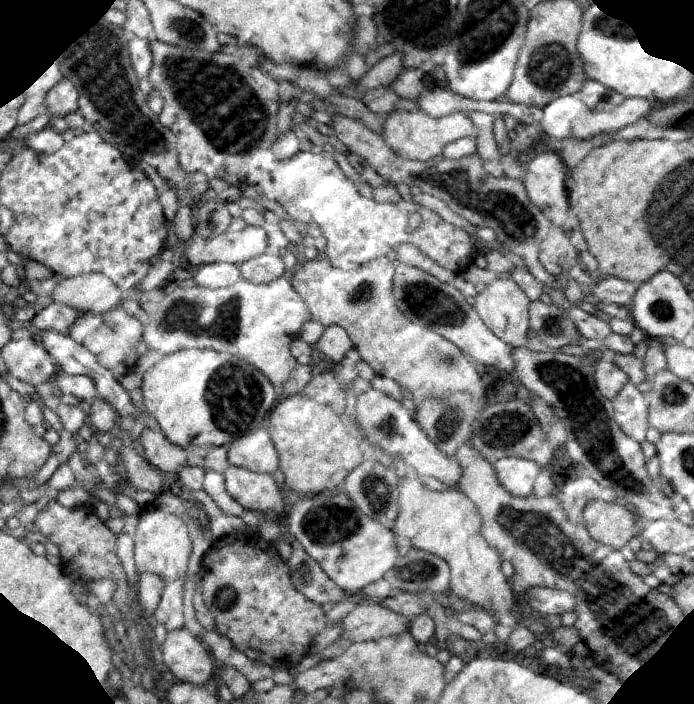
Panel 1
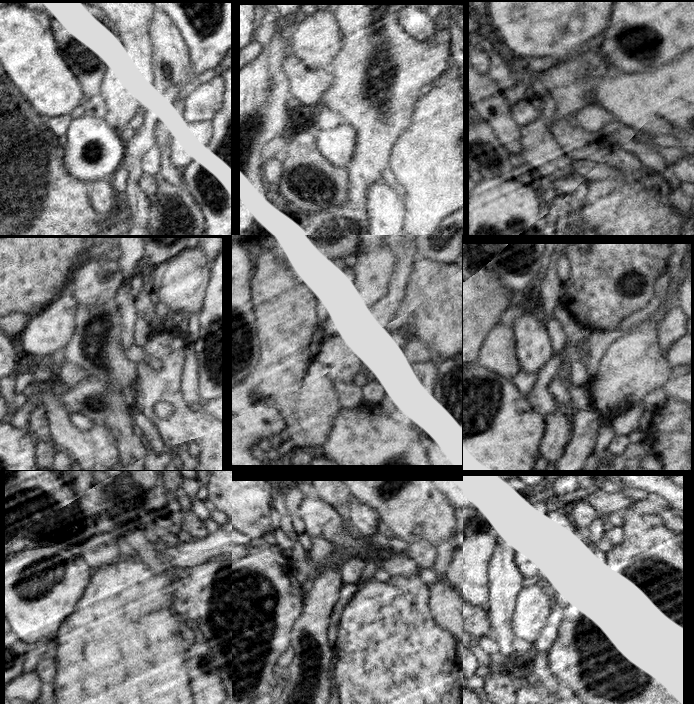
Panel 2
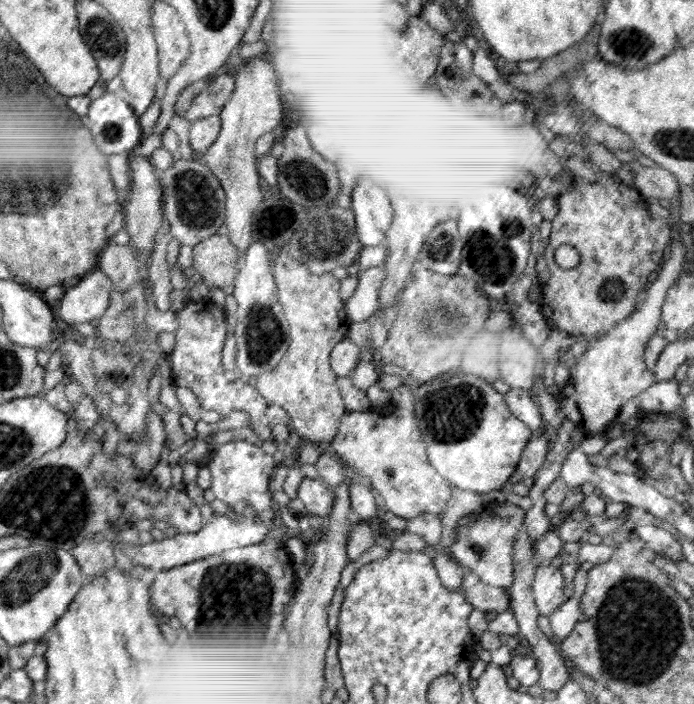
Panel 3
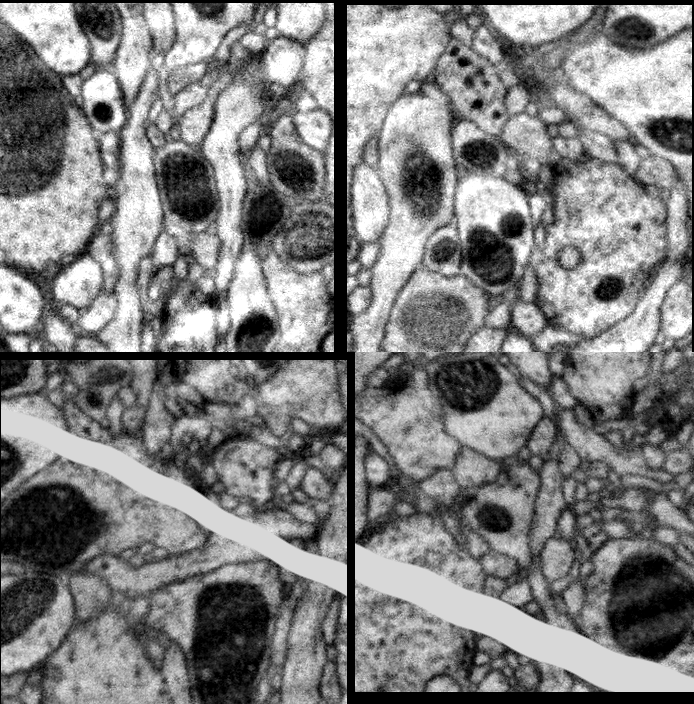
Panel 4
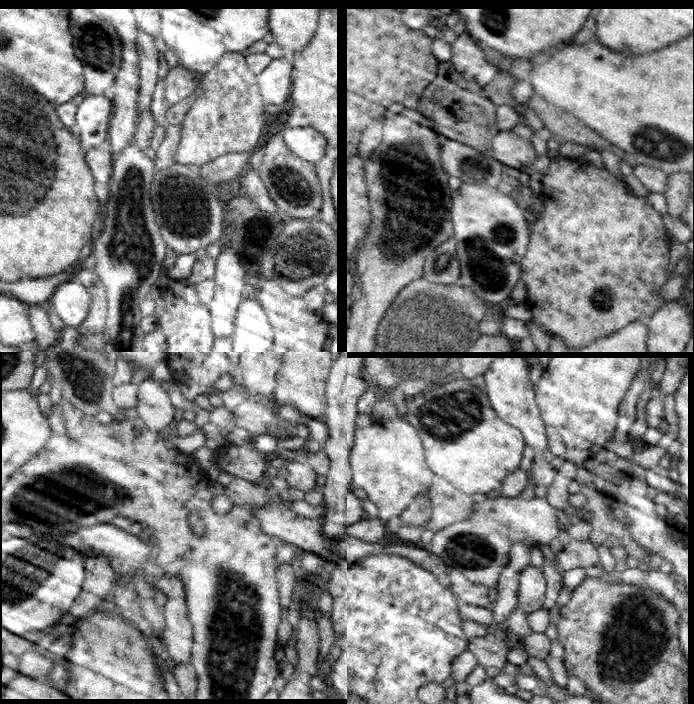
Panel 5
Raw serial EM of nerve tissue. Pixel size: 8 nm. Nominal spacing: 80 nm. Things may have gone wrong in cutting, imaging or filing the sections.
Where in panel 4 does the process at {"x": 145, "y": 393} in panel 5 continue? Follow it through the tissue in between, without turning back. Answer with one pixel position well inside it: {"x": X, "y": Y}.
{"x": 157, "y": 426}

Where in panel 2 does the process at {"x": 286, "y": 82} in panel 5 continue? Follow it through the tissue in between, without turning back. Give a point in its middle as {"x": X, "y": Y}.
{"x": 308, "y": 87}

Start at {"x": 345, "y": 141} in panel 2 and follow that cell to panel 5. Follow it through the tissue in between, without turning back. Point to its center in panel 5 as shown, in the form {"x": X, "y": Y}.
{"x": 307, "y": 143}

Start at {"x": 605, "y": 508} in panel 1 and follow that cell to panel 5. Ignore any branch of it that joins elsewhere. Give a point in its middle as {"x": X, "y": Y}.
{"x": 293, "y": 14}

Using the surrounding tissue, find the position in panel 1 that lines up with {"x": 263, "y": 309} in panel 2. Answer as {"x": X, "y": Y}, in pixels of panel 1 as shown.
{"x": 429, "y": 342}

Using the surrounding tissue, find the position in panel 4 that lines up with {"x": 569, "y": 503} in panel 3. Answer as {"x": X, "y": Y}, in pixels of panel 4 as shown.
{"x": 581, "y": 478}

